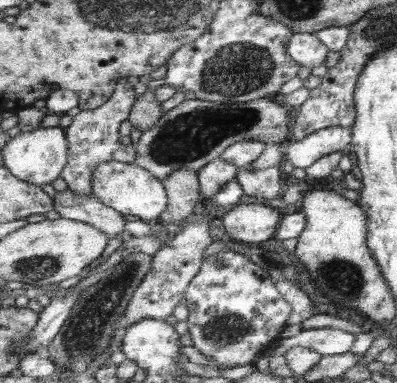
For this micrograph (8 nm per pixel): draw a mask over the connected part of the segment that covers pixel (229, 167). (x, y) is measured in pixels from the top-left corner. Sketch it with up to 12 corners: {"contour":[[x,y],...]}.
{"contour":[[221,158],[198,172],[205,202],[236,179],[239,168]]}

